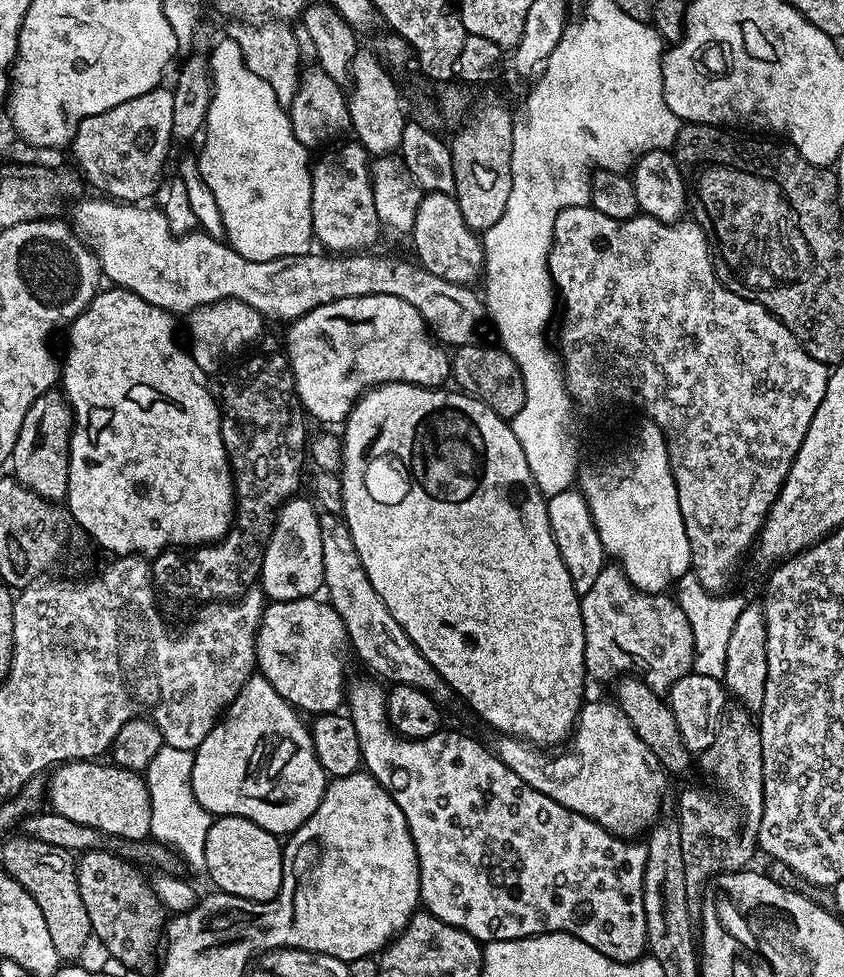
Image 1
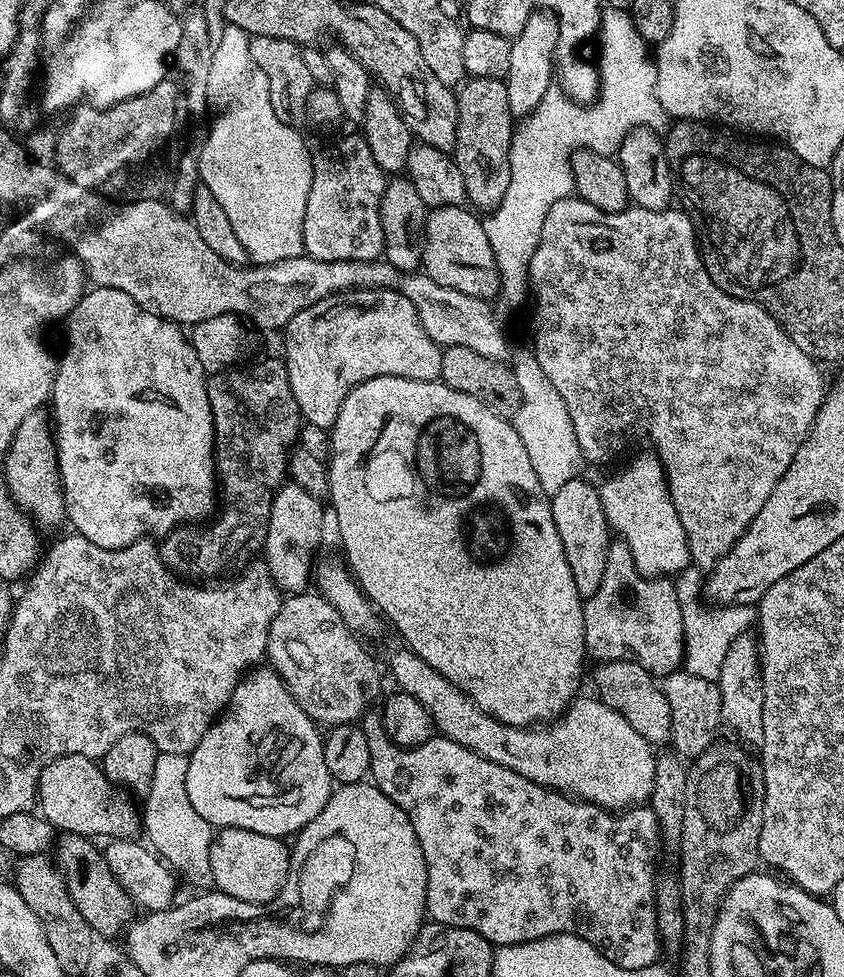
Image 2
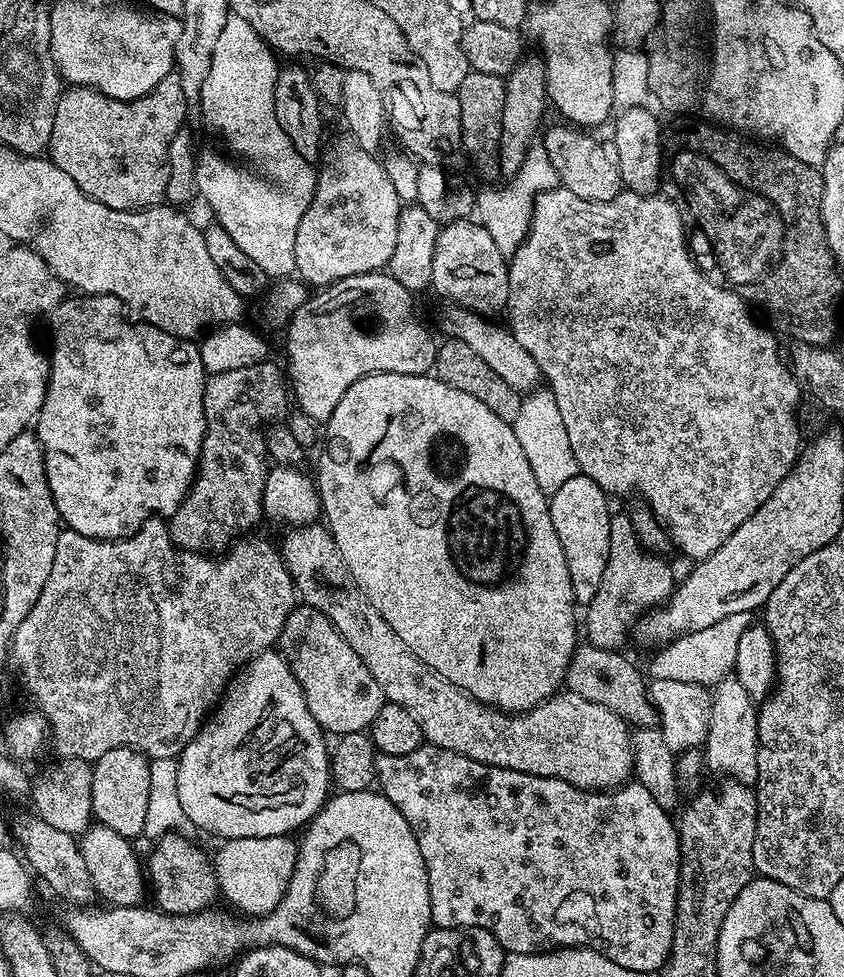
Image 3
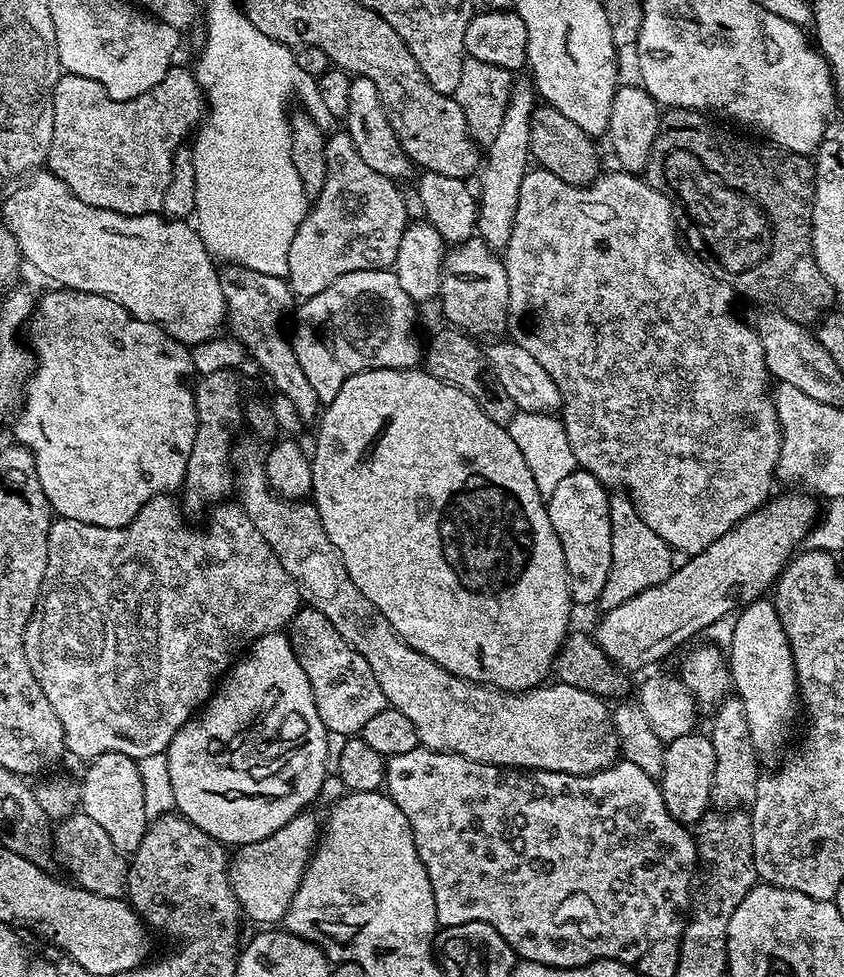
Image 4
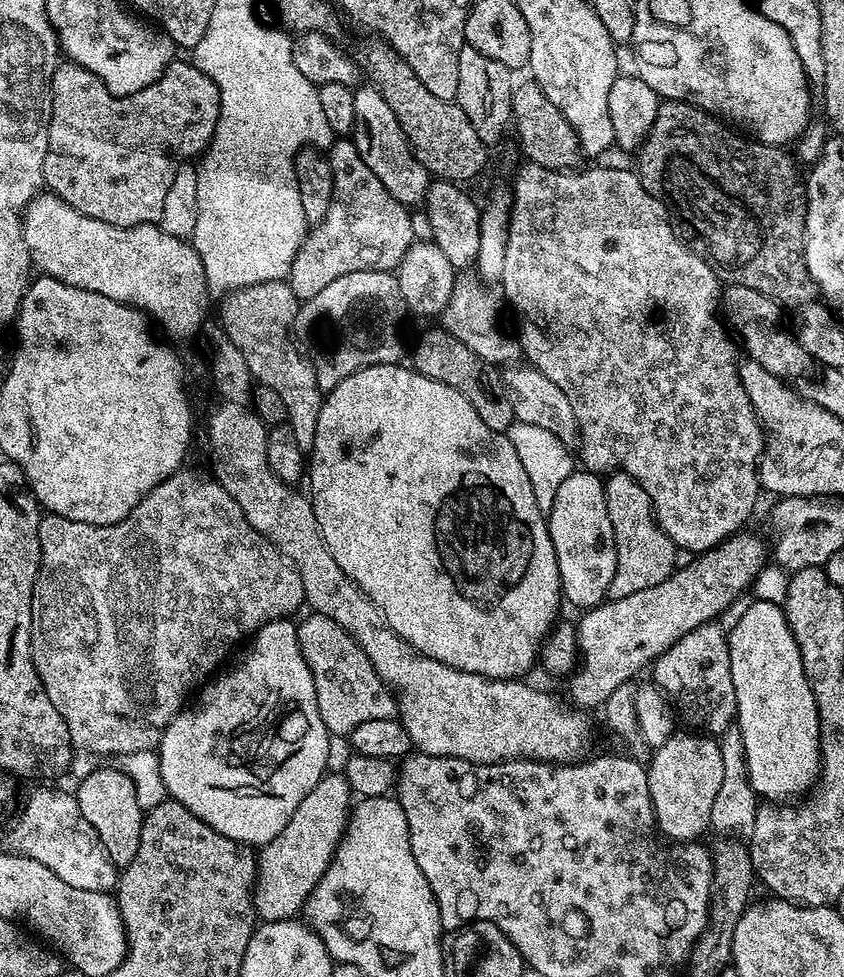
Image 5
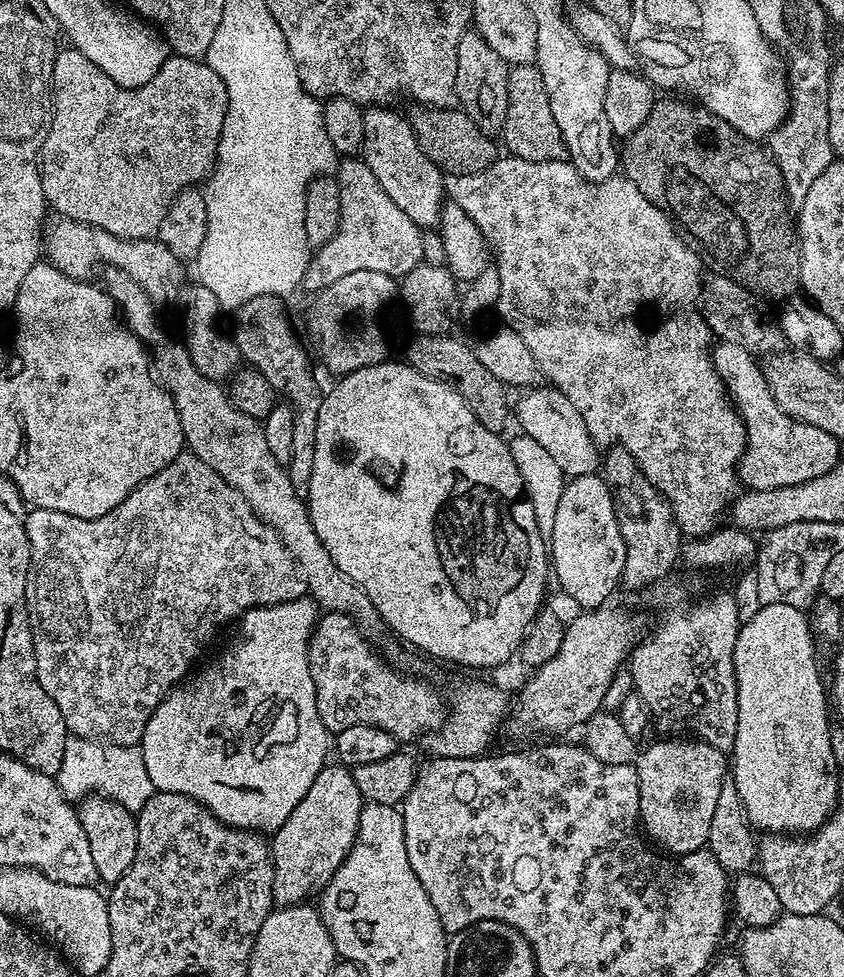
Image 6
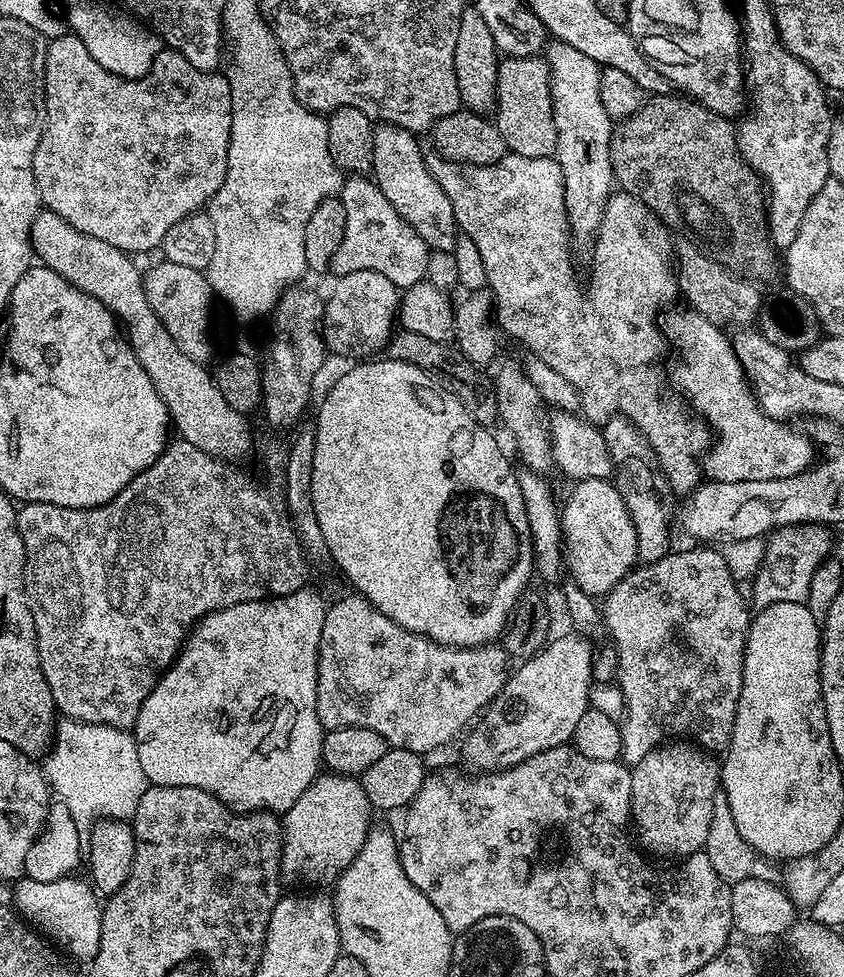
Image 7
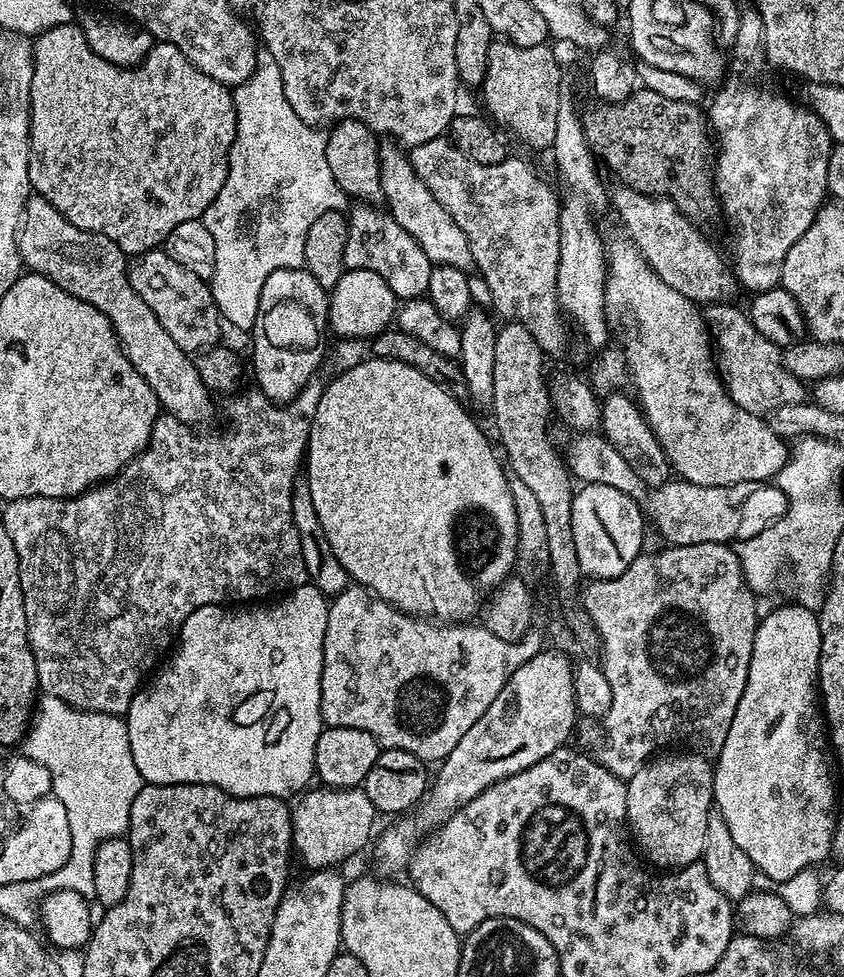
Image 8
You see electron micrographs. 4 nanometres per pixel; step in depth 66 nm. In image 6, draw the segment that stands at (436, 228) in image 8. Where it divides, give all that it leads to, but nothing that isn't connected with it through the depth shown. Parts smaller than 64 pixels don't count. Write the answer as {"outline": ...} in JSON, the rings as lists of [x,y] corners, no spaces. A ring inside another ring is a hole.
{"outline":[[[392,106],[365,107],[362,118],[362,159],[382,189],[386,190],[387,197],[420,229],[435,229],[439,225],[440,212],[446,203],[446,176],[437,164],[422,154],[416,133],[412,130],[411,119],[407,115],[399,116]]]}

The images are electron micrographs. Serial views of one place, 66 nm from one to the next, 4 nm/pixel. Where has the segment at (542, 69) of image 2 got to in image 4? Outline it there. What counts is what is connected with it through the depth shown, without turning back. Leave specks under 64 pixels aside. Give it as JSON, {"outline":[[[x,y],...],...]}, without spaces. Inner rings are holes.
{"outline":[[[513,83],[512,93],[506,106],[506,118],[502,118],[502,130],[494,137],[494,142],[486,146],[486,159],[479,173],[480,190],[478,188],[478,203],[476,229],[479,239],[485,240],[493,250],[503,250],[508,247],[510,234],[516,217],[518,194],[522,190],[522,178],[530,170],[532,160],[532,115],[538,107],[538,93],[531,83]]]}

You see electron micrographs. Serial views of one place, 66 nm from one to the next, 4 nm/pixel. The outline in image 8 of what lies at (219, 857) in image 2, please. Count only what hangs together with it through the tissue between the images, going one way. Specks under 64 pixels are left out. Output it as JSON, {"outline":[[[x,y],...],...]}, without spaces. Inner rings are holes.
{"outline":[[[363,787],[315,788],[303,793],[302,800],[293,807],[292,842],[297,857],[306,862],[307,869],[326,870],[358,853],[367,842],[369,845],[378,813]]]}

